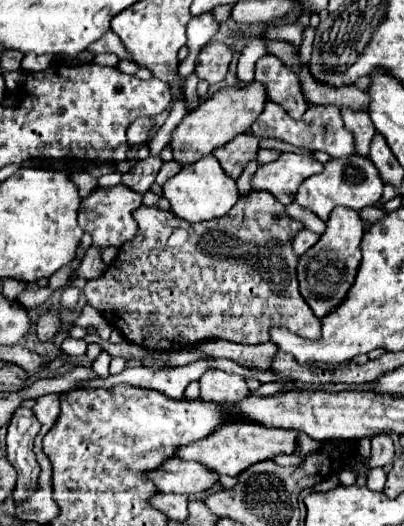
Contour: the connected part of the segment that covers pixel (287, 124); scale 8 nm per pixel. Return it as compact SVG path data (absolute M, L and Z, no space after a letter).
M267 102L265 110L261 112L261 116L253 122L251 134L267 136L267 138L279 138L279 140L289 142L289 144L293 144L297 148L323 150L323 152L327 152L333 158L355 154L353 136L347 130L343 130L341 112L335 106L309 106L307 112L299 120L295 120L295 118L287 116L287 112L283 112L283 108L279 108L279 104Z

